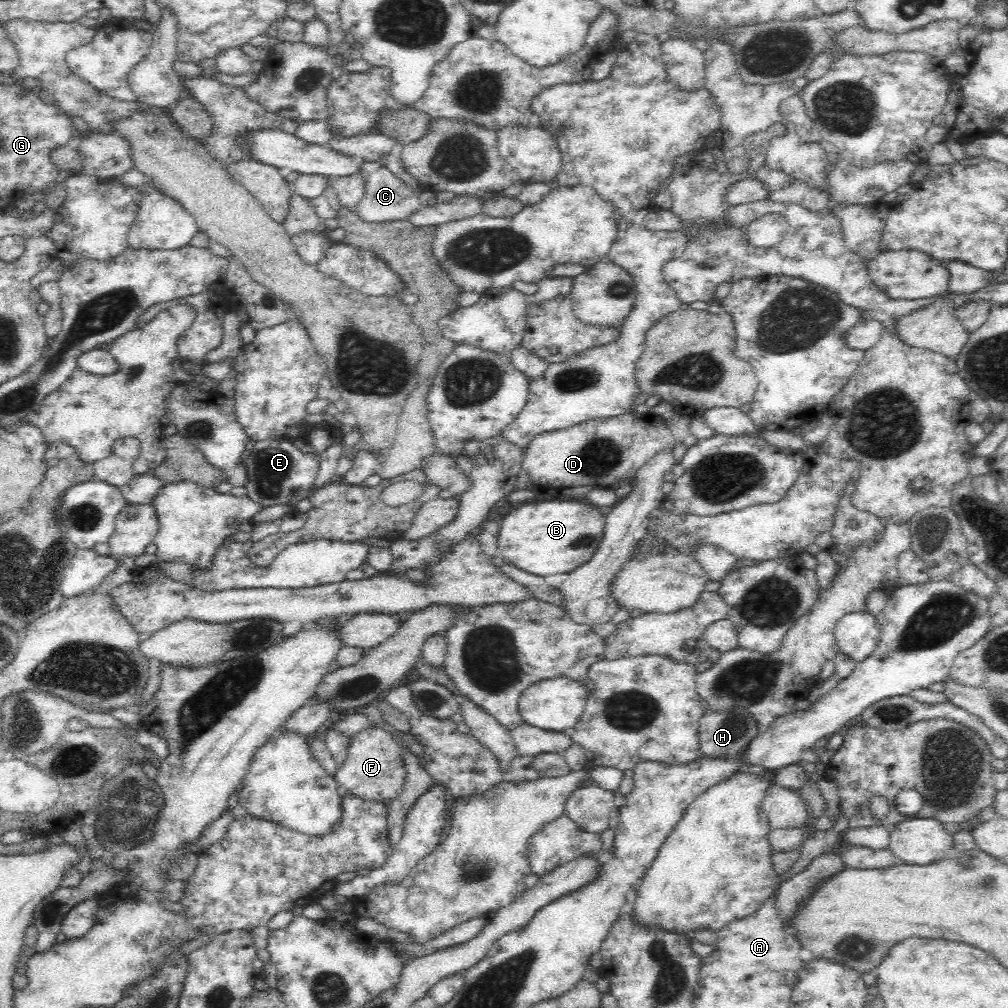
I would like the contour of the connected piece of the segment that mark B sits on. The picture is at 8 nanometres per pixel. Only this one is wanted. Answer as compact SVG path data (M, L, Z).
M534 502L512 508L501 521L496 540L497 554L503 556L505 563L537 577L571 573L595 554L602 540L605 517L598 508L578 502Z

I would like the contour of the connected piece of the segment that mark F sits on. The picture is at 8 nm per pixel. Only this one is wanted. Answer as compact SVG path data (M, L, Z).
M373 725L349 737L348 752L343 765L333 774L341 792L349 792L362 799L376 799L384 803L396 799L404 784L404 763L400 746L386 730Z

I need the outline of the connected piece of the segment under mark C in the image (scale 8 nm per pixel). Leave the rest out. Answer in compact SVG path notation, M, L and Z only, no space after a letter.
M364 161L359 167L358 173L364 179L365 190L360 202L352 209L362 220L366 222L406 220L414 210L420 208L419 191L408 187L381 161Z

